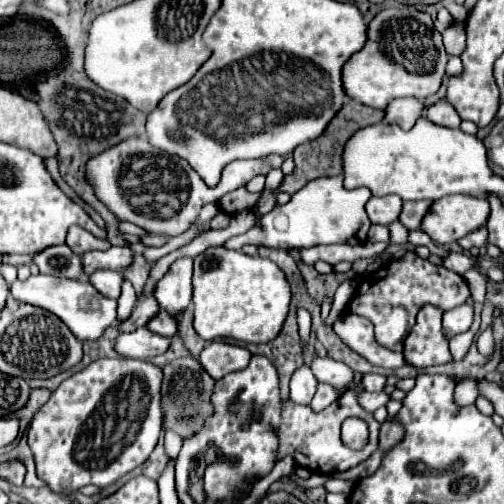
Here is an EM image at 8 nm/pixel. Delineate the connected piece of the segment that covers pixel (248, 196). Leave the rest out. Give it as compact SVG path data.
M241 186L241 188L237 188L235 192L225 194L217 204L219 204L219 208L221 208L225 214L235 216L235 214L239 214L239 212L243 212L243 210L255 208L255 204L259 202L259 198L261 198L261 192L251 194L251 192L247 192L245 186Z

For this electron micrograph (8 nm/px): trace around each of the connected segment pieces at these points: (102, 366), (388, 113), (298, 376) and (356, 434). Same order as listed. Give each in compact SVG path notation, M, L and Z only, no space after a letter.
M101 358L61 382L49 400L35 412L27 434L39 478L55 492L73 492L87 484L109 486L143 464L155 448L161 430L161 380L163 370L147 360Z
M397 98L391 100L385 108L385 122L395 122L401 128L409 130L417 116L423 114L423 104L417 98Z
M301 366L299 370L295 370L293 378L291 378L291 400L295 404L309 404L311 398L317 392L317 378L313 376L309 366Z
M351 418L343 422L341 434L349 448L363 448L363 444L367 442L367 424L363 424L363 420Z

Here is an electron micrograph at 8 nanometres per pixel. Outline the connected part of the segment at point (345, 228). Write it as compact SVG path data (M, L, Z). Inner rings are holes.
M343 176L317 178L305 188L295 192L285 206L273 208L261 216L261 228L251 228L241 236L229 238L223 246L241 250L243 244L271 246L281 250L291 248L311 248L317 244L359 244L367 240L367 230L371 226L365 204L371 198L369 188L345 190Z

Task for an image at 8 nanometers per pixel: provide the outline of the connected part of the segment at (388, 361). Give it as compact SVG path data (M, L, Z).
M345 312L335 320L333 332L373 366L405 366L405 356L401 352L387 350L375 340L373 324L367 318Z

